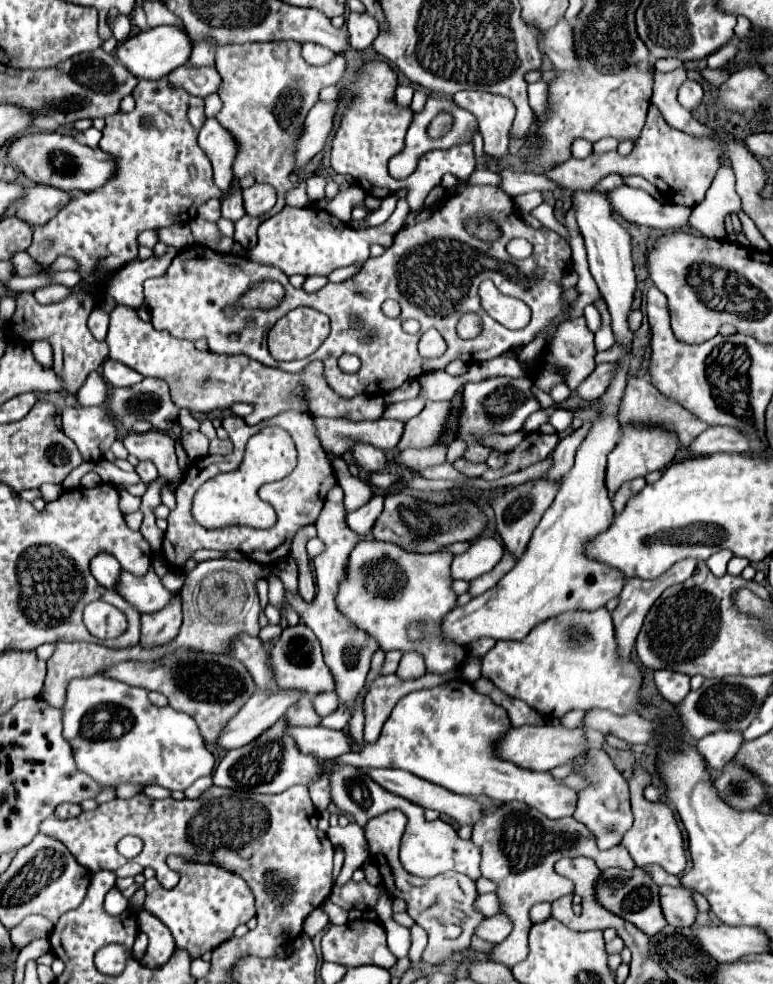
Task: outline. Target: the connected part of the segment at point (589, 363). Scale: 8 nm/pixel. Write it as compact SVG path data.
M574 318L570 322L564 322L550 342L550 354L546 354L546 360L562 366L568 370L566 384L570 390L576 390L586 376L596 368L594 362L596 348L594 348L594 334L590 334L590 328L586 326L586 320Z

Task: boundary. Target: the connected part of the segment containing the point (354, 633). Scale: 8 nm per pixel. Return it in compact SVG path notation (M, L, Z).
M334 486L324 502L324 508L316 520L316 530L318 530L318 538L324 540L326 550L324 554L314 558L314 568L316 568L316 598L313 603L306 603L300 595L286 592L286 600L292 608L298 610L302 622L316 634L316 638L322 644L322 652L324 652L324 662L328 664L328 668L334 674L336 680L336 694L340 696L342 704L350 704L352 706L352 720L348 724L350 728L350 738L354 740L354 744L362 746L364 738L362 738L362 730L364 730L364 712L362 712L362 702L356 702L358 692L364 688L366 682L366 674L370 670L370 660L374 656L374 652L380 648L378 642L370 636L366 636L360 628L354 628L350 624L350 620L346 620L346 616L342 616L342 612L338 612L336 606L336 594L338 594L338 584L342 584L342 580L346 578L346 560L354 548L354 544L360 544L362 540L374 540L374 536L370 534L356 534L348 528L346 524L346 508L344 508L344 492L342 488Z

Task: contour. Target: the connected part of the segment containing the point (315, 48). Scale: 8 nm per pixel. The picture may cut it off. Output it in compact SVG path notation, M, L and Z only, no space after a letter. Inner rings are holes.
M306 42L306 44L302 46L302 56L304 56L304 60L306 60L308 64L312 64L312 66L322 66L322 64L328 64L336 54L334 54L332 50L328 50L328 48L320 46L320 44Z

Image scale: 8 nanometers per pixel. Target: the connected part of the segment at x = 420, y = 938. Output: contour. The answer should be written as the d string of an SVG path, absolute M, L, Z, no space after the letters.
M414 924L412 928L410 928L410 938L412 938L412 946L410 946L410 952L408 952L408 958L410 958L410 962L412 964L416 964L418 960L420 960L420 956L422 956L422 952L424 952L424 948L426 948L426 930L424 928L420 928L418 924Z

